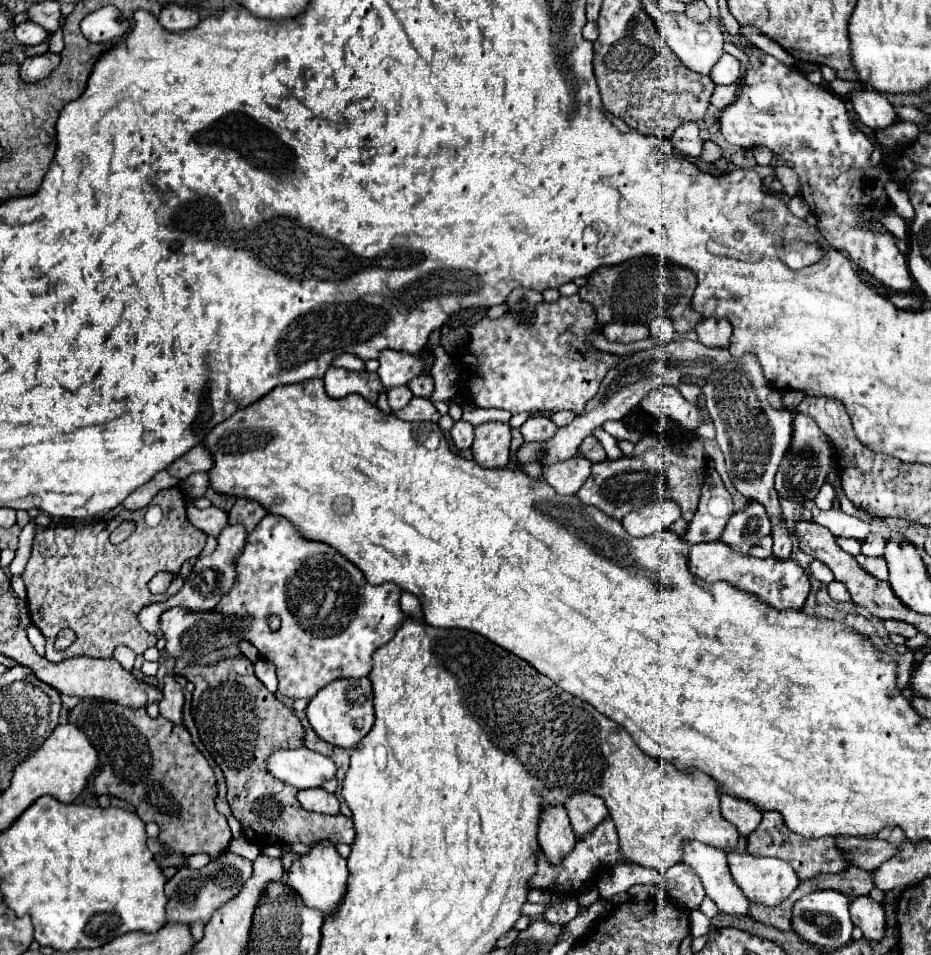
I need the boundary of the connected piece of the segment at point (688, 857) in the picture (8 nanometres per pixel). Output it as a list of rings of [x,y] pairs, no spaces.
[[[690,840],[682,846],[682,864],[698,874],[704,890],[708,892],[706,896],[710,896],[722,912],[738,916],[748,912],[750,902],[730,878],[724,850]]]

